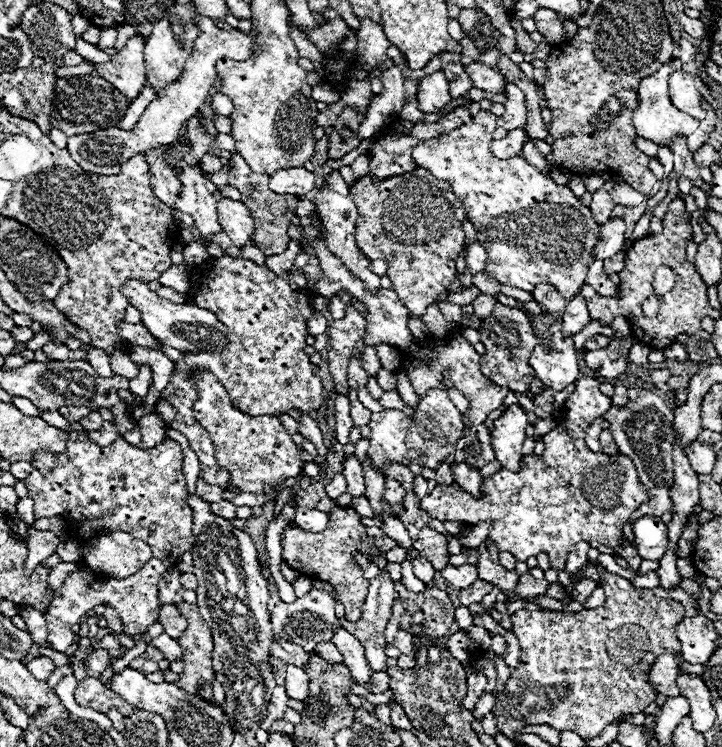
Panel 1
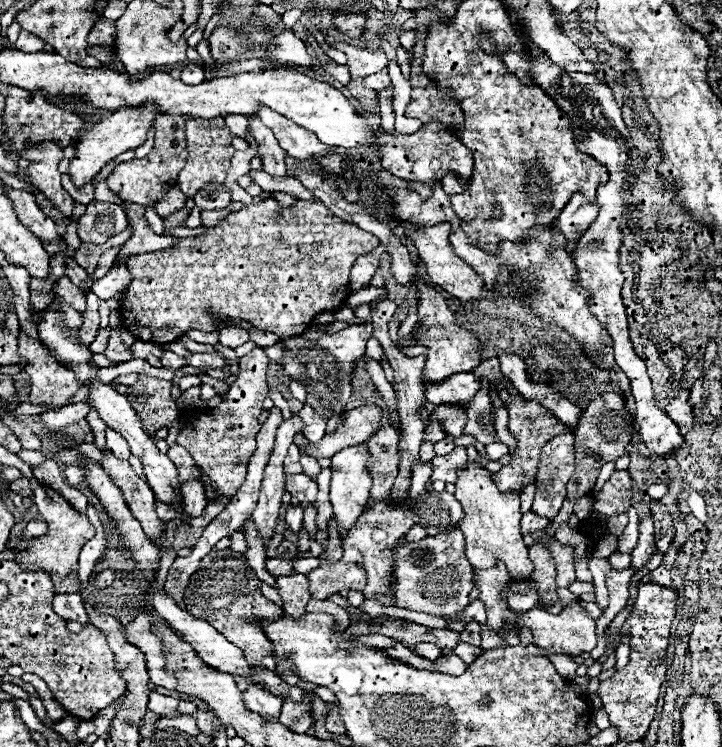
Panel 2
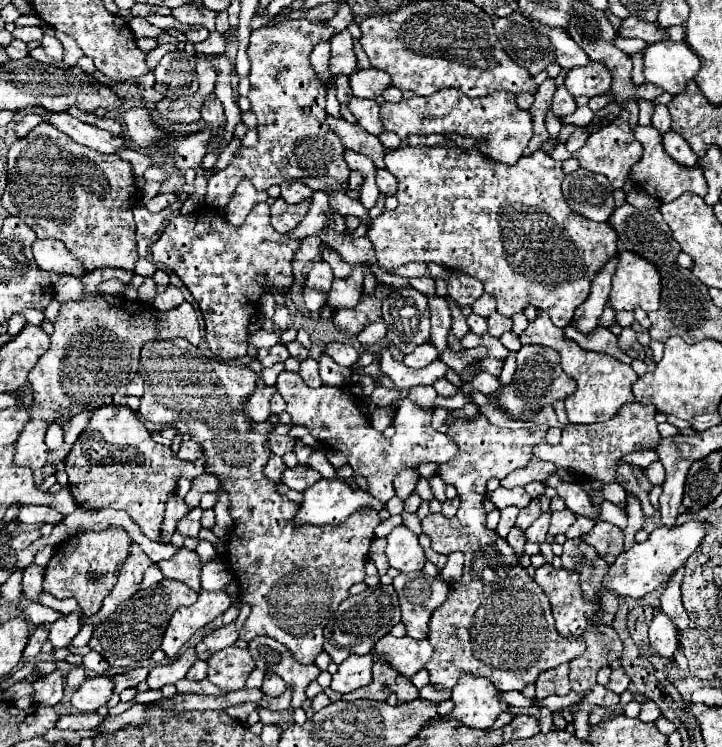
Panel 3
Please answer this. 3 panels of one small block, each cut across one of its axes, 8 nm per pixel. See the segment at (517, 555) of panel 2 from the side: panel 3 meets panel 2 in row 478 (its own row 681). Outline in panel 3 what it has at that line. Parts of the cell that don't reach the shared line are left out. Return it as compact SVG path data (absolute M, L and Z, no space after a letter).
M462 672L452 688L454 710L450 716L470 728L488 730L498 714L510 710L500 694L502 692L498 692L488 678Z

